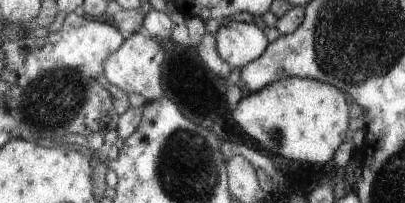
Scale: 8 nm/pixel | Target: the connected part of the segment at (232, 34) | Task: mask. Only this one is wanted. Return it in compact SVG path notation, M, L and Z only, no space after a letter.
M229 21L215 34L216 50L230 68L244 68L268 46L264 31L256 23Z

